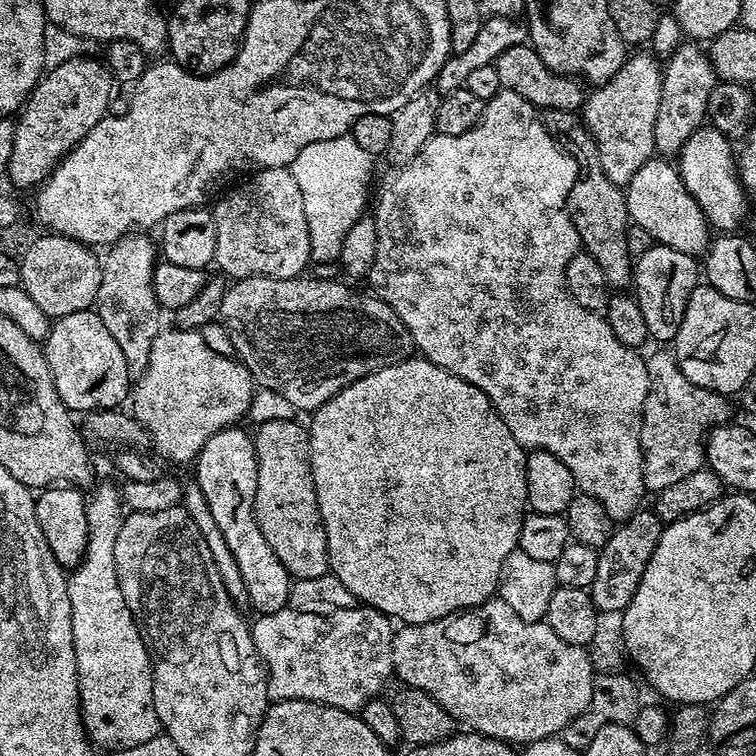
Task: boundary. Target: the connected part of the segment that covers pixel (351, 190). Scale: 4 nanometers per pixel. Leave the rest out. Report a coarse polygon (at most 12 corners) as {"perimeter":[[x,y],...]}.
{"perimeter":[[351,134],[310,142],[290,171],[311,259],[335,265],[369,207],[374,157]]}

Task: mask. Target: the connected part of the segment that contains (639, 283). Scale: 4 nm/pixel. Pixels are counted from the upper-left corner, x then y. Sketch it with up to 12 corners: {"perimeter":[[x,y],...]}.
{"perimeter":[[653,243],[634,295],[653,341],[675,341],[701,280],[697,257]]}

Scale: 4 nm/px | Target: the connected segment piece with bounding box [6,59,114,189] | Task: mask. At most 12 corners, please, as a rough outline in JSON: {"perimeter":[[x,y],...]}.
{"perimeter":[[96,60],[40,77],[15,121],[6,176],[43,184],[109,111]]}

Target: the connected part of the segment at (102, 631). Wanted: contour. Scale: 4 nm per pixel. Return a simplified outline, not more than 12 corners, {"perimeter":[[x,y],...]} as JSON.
{"perimeter":[[122,492],[87,497],[68,576],[84,731],[150,742],[152,657],[114,562]]}

